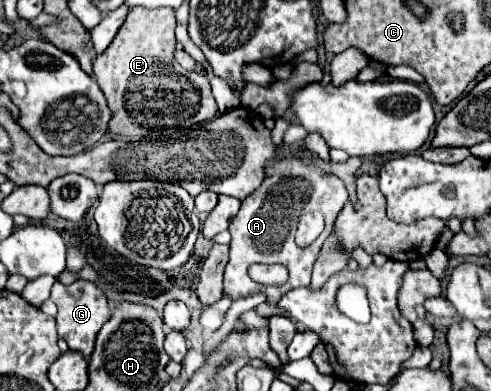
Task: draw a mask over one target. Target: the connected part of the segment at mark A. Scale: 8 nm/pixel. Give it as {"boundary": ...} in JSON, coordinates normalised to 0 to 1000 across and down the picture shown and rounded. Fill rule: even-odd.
{"boundary":[[[609,379],[597,399],[564,409],[540,430],[540,460],[527,486],[507,496],[491,512],[491,532],[475,568],[466,573],[470,593],[470,665],[458,685],[458,747],[483,767],[519,747],[544,752],[544,777],[564,777],[568,762],[589,747],[593,737],[629,731],[633,721],[633,691],[646,665],[650,634],[658,614],[678,593],[678,568],[695,532],[707,517],[707,486],[703,471],[654,435],[650,425],[629,419],[637,404],[637,389]],[[629,537],[658,537],[662,547],[662,588],[625,634],[609,634],[601,624],[601,593],[605,593],[605,547],[621,547]],[[511,675],[576,675],[589,691],[589,716],[576,731],[536,731],[507,711],[503,691]]]}

